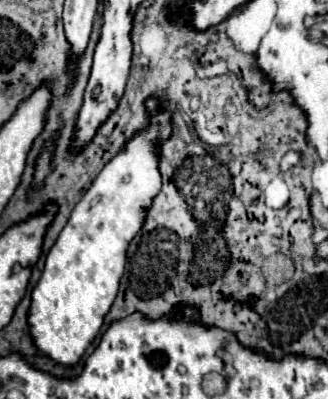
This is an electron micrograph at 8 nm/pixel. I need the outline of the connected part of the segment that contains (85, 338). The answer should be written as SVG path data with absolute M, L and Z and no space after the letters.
M159 112L151 118L151 126L147 132L137 134L133 140L125 144L125 150L119 152L93 180L91 188L85 192L85 196L79 200L79 204L73 208L69 222L61 230L57 242L49 250L45 258L43 274L33 288L31 294L31 306L27 314L29 334L33 344L37 346L39 356L53 360L61 366L77 366L81 356L85 354L87 346L95 340L103 326L103 318L109 312L119 280L125 270L125 258L127 258L127 246L133 240L133 236L141 230L145 220L145 208L153 202L155 194L161 190L161 174L157 170L157 148L155 142L161 138L171 136L171 114Z

